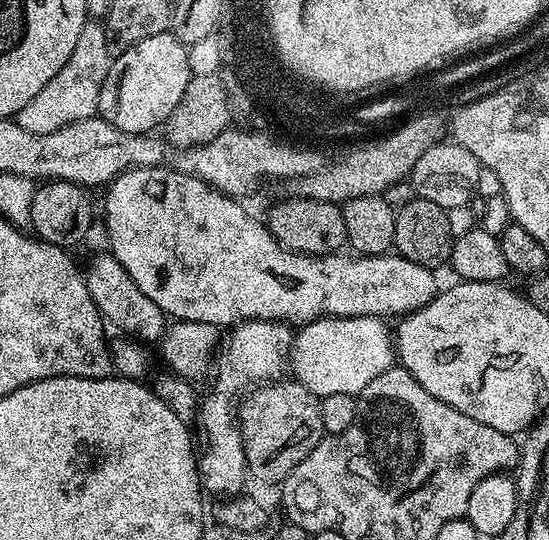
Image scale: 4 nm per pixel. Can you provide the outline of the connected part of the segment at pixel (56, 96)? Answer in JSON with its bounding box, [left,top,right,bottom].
[16,19,112,134]

